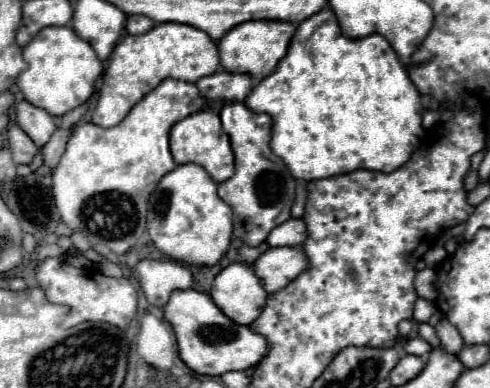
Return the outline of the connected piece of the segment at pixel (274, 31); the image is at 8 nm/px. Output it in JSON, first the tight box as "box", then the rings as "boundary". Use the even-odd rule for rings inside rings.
{"box":[219,20,295,80],"boundary":[[[251,20],[231,28],[219,42],[221,66],[231,74],[253,74],[253,80],[267,78],[277,68],[277,62],[285,58],[289,42],[295,34],[295,24],[279,20]]]}

